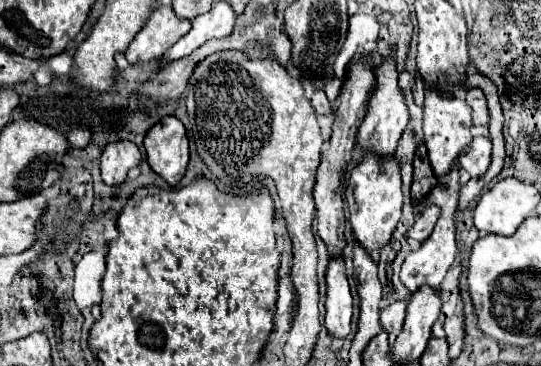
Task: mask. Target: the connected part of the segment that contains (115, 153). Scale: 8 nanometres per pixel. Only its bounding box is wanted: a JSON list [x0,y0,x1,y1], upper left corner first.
[100,140,140,186]

